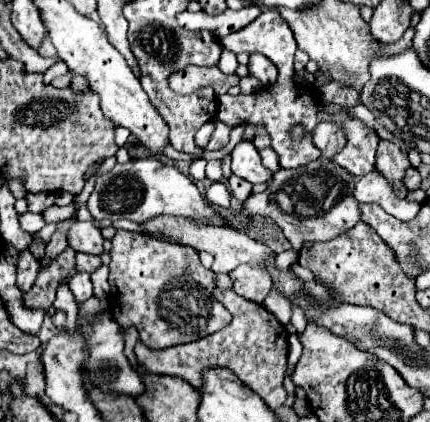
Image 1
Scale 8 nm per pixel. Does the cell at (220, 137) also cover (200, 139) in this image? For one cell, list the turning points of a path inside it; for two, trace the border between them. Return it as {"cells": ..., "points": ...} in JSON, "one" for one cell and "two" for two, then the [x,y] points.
{"cells":"two","points":[[206,149],[211,134],[214,130],[214,124],[212,121]]}

